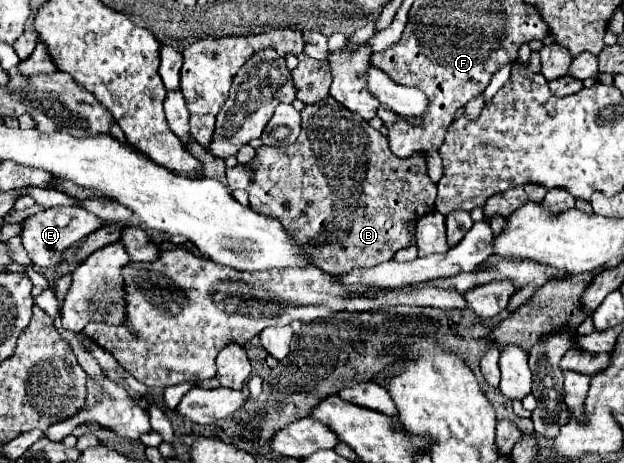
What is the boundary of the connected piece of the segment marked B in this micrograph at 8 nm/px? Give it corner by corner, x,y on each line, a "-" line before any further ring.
327,97
319,103
313,103
313,105
305,105
303,111
301,111
301,117
303,117
303,127
301,127
301,135
299,139
291,145
291,147
259,147
255,149
255,157
251,159
251,167
255,171
255,181
251,183
249,181
249,169
247,165
241,165
237,163
235,167
227,167
227,187
231,191
235,189
245,189
249,193
249,205
255,209
255,211
261,211
263,215
273,215
277,219
283,219
283,223
287,227
293,227
293,231
297,231
297,237
299,239
309,239
309,243
313,243
317,255
321,255
321,259
331,259
335,263
339,263
339,269
341,271
349,271
353,267
373,267
377,263
383,263
389,261
395,251
403,249
409,245
411,237
405,229
405,225
409,221
417,221
421,219
425,213
431,213
433,211
433,201
435,201
435,195
437,195
437,185
427,177
427,167
425,167
425,151
419,151
419,153
413,153
411,157
397,157
391,149
389,149
389,141
385,135
381,135
377,129
373,129
365,119
361,119
359,115
355,115
353,111
347,111
347,107
343,107
341,103
337,103
333,97

